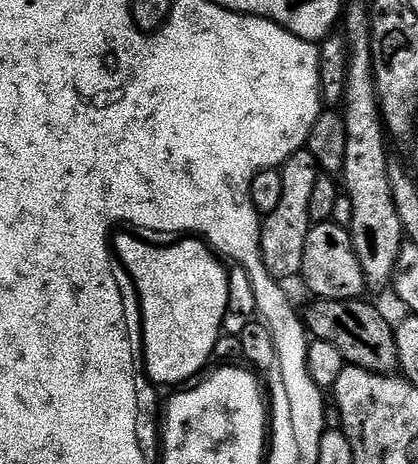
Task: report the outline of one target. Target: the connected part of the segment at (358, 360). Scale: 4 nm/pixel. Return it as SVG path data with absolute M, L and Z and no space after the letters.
M324 300L314 301L313 307L309 311L304 311L303 321L307 327L308 333L318 342L331 344L343 356L346 363L351 366L357 366L361 370L366 370L372 374L392 375L398 369L397 360L397 335L394 327L389 326L389 322L377 310L372 310L369 306L364 306L364 301L356 302L326 302Z

